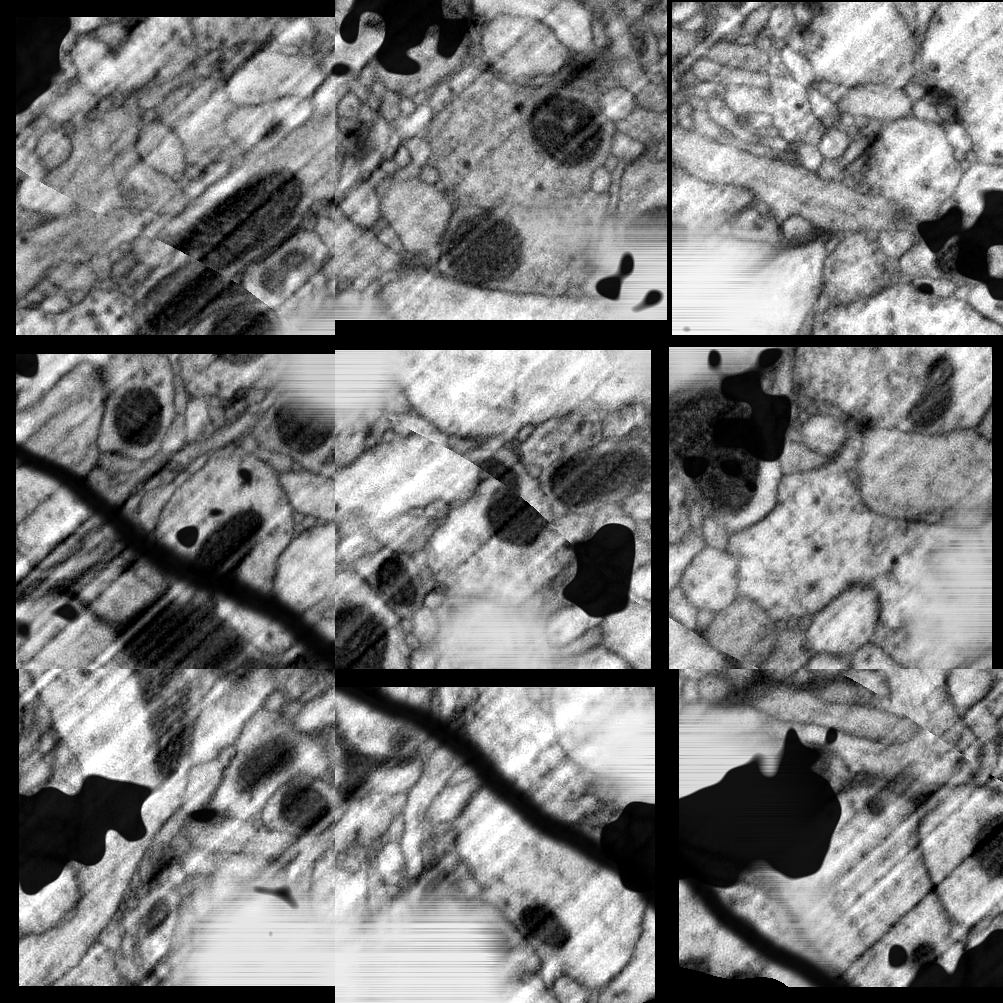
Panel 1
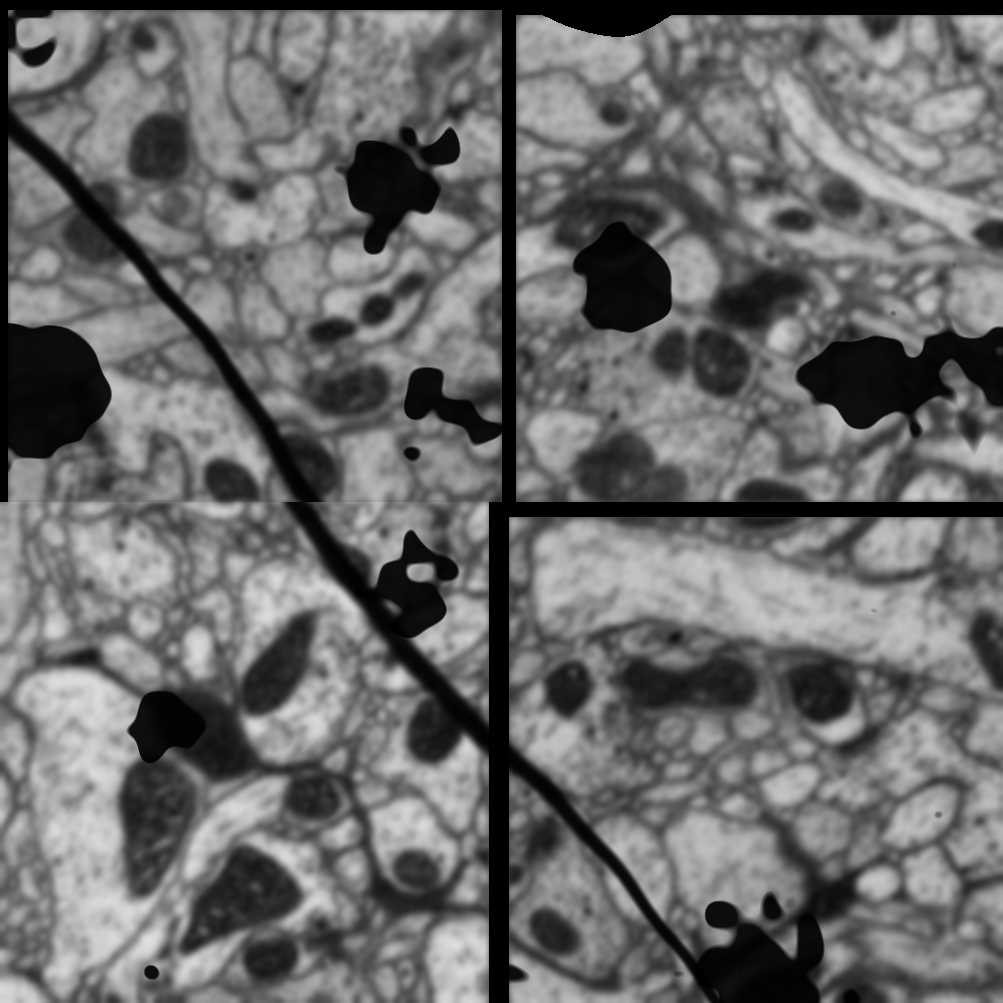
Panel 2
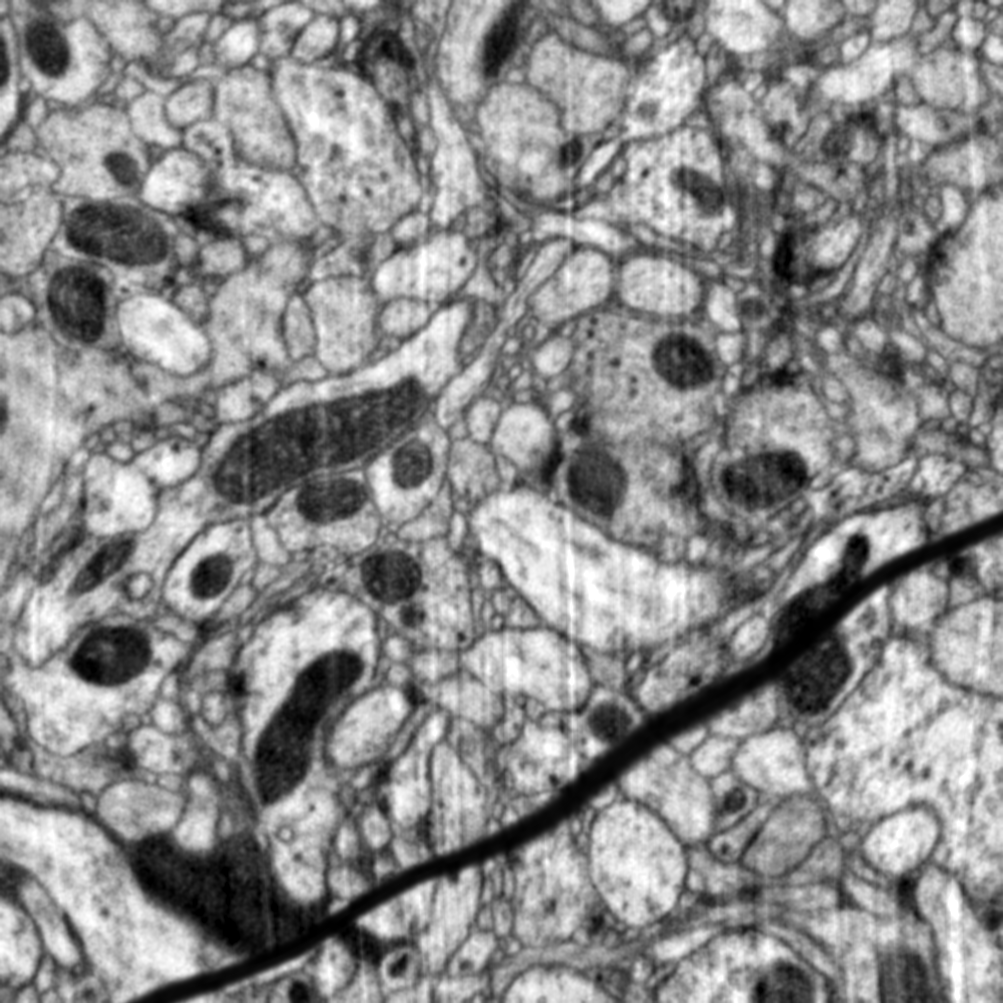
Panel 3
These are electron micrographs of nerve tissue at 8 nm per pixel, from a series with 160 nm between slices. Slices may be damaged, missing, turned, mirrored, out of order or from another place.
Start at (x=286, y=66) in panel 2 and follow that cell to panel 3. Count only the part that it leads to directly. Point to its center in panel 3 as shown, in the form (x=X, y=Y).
(x=317, y=41)

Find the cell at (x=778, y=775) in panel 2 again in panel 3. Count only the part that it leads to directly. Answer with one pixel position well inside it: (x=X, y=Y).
(x=771, y=761)

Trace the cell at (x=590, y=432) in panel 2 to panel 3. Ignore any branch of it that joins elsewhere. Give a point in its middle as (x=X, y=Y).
(x=527, y=436)

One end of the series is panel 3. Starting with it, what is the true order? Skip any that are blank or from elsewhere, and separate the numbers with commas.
3, 1, 2

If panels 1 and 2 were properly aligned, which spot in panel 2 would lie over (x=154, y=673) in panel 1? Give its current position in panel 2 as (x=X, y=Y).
(x=141, y=800)

